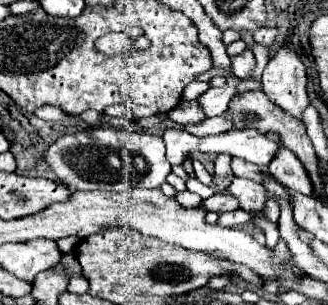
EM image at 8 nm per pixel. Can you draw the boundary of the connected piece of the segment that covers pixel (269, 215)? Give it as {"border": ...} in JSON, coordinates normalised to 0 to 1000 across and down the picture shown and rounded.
{"border":[[[814,656],[808,675],[802,675],[802,715],[845,734],[851,721],[851,669],[838,656]]]}

